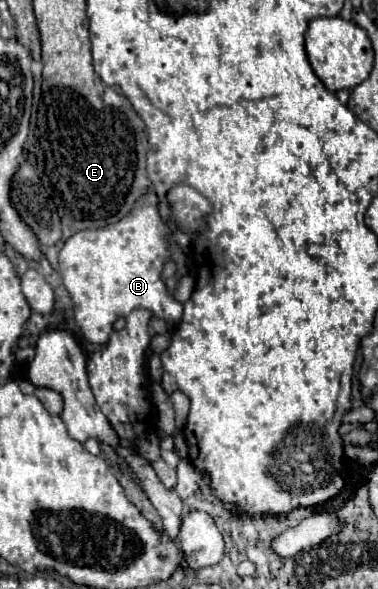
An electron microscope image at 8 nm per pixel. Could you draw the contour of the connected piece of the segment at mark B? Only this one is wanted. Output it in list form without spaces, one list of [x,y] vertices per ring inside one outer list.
[[[188,185],[174,187],[166,199],[176,222],[173,229],[160,217],[158,197],[150,191],[136,203],[132,213],[116,225],[80,231],[64,243],[60,251],[60,275],[72,299],[76,327],[88,343],[104,345],[114,331],[112,323],[118,317],[128,317],[132,309],[150,309],[156,317],[168,323],[180,321],[182,305],[166,291],[166,285],[160,279],[162,267],[170,259],[170,251],[166,247],[176,242],[180,246],[189,246],[196,232],[206,226],[202,215],[210,211],[210,203]]]

